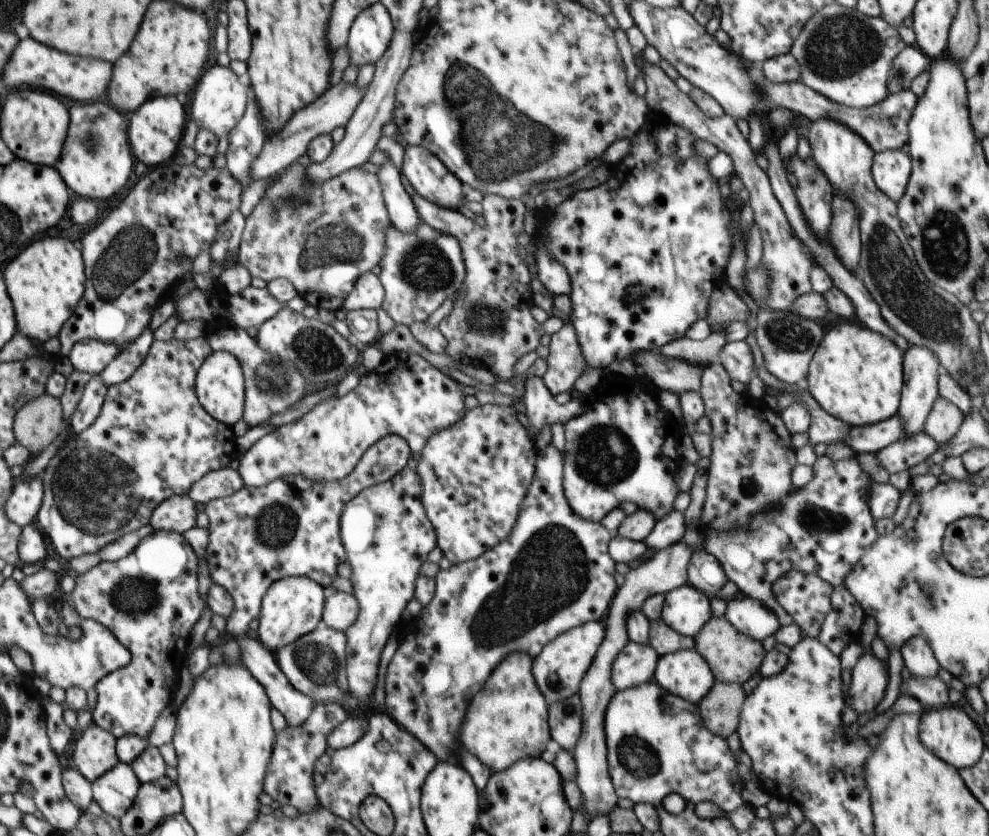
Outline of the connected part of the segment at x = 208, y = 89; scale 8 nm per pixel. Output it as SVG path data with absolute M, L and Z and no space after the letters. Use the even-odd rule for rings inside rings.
M213 62L210 70L203 72L194 96L189 99L191 117L200 129L209 130L218 138L222 138L222 136L228 135L245 116L249 99L250 96L246 96L246 86L240 84L238 76L230 70L230 67Z

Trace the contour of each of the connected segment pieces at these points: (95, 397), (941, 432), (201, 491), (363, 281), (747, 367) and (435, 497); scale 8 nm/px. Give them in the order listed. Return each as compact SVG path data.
M92 375L69 420L74 434L86 430L98 418L107 396L107 387L100 375Z
M939 396L924 423L924 428L936 446L944 449L960 430L962 421L963 412L955 404Z
M221 468L211 472L193 485L187 495L195 502L207 503L214 499L232 496L245 486L238 470Z
M372 271L361 274L353 289L345 298L343 307L347 311L354 309L380 309L385 297L385 288L380 277Z
M727 341L719 352L718 362L726 369L732 380L748 385L754 370L754 358L746 341Z
M478 405L466 409L458 422L429 436L422 449L416 467L421 482L420 500L434 527L437 546L453 565L477 559L508 539L521 514L521 502L535 477L538 448L516 418L517 413L508 405Z

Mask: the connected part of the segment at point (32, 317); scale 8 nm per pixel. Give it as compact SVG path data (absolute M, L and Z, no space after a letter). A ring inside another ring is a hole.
M44 237L38 244L30 244L22 256L4 270L3 279L16 310L17 328L40 343L60 335L60 328L73 316L84 294L84 264L80 250L70 240Z

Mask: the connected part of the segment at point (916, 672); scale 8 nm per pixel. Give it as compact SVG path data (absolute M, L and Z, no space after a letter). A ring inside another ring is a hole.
M917 637L907 640L901 646L901 653L906 668L914 677L936 677L940 668L938 659L925 637Z

